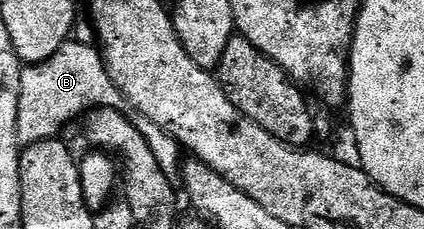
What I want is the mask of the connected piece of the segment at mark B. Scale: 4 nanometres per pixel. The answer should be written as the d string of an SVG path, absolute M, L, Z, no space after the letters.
M74 39L43 63L24 68L18 113L18 137L22 144L40 143L56 138L61 127L84 113L99 108L122 110L126 99L107 71L100 50L93 45L79 44Z

